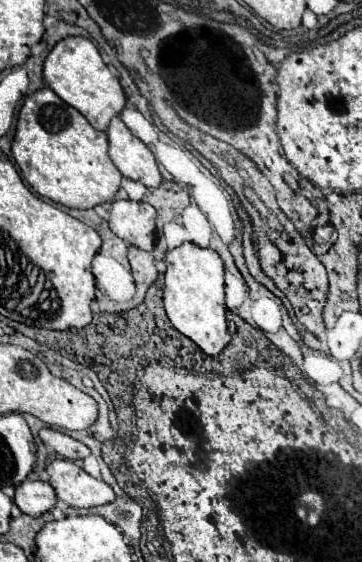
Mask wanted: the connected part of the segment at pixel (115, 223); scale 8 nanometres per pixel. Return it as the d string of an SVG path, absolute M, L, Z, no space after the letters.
M116 200L110 206L110 230L140 250L152 250L156 242L156 210L146 202Z

